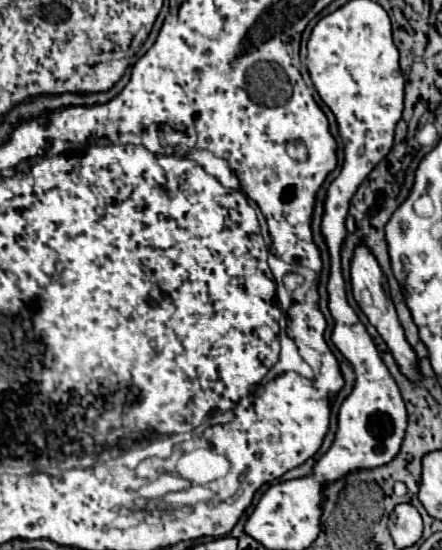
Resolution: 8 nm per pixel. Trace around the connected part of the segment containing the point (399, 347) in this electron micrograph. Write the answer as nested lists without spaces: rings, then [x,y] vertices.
[[[358,244],[354,248],[354,256],[350,262],[350,280],[352,280],[352,294],[354,300],[358,302],[358,306],[362,308],[362,312],[368,316],[370,324],[376,326],[376,330],[380,332],[380,336],[384,338],[384,342],[388,344],[388,348],[392,350],[398,366],[402,368],[402,374],[406,374],[410,380],[418,380],[418,370],[416,370],[416,354],[412,350],[412,346],[406,342],[404,338],[404,330],[398,322],[396,316],[396,308],[392,304],[390,298],[390,288],[388,288],[388,280],[376,260],[376,256],[370,252],[370,248],[366,244]]]

